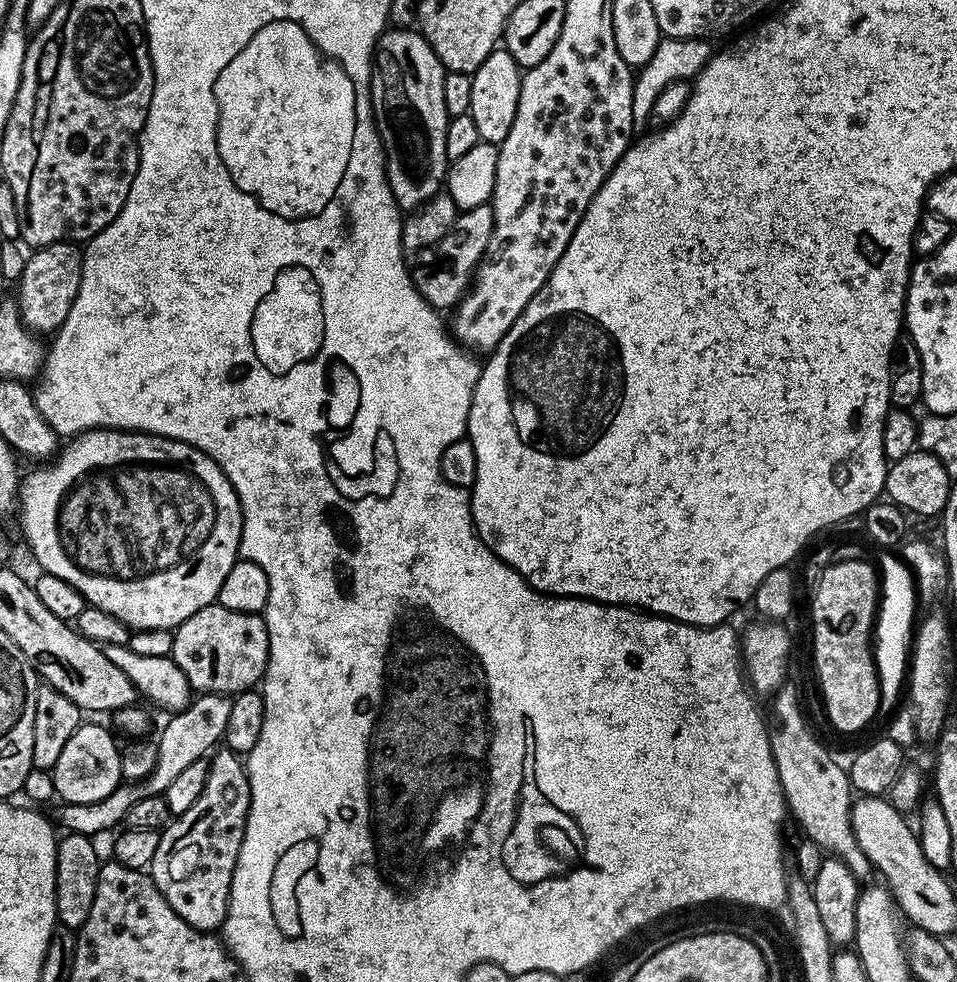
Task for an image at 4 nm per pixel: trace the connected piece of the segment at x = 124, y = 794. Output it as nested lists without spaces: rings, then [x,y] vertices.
[[[223,693],[197,695],[185,709],[168,718],[168,725],[156,740],[158,758],[149,776],[139,782],[121,782],[106,798],[93,804],[61,803],[59,827],[64,827],[69,833],[96,838],[99,832],[108,832],[115,824],[123,825],[134,802],[164,793],[170,782],[174,782],[190,763],[203,759],[223,739],[232,701],[229,695]]]

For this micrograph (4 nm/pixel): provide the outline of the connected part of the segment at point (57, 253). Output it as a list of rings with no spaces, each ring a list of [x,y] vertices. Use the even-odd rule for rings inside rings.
[[[72,242],[37,248],[31,255],[25,259],[24,269],[18,281],[20,316],[24,320],[25,328],[30,328],[37,334],[52,334],[60,329],[62,322],[66,322],[66,314],[70,314],[74,298],[78,298],[84,257],[81,249]]]

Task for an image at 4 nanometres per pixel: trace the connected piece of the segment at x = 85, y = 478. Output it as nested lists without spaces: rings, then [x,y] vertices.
[[[92,428],[88,432],[81,432],[80,435],[71,437],[67,441],[68,444],[57,451],[50,466],[36,466],[32,473],[25,475],[20,482],[20,490],[18,493],[18,513],[20,512],[20,528],[24,531],[24,540],[28,543],[28,548],[32,551],[32,556],[41,564],[43,571],[47,575],[54,578],[62,578],[62,582],[70,582],[70,586],[74,586],[74,590],[78,590],[78,594],[84,596],[85,601],[91,607],[101,608],[106,610],[106,614],[114,614],[114,618],[118,618],[128,627],[129,630],[143,630],[143,629],[169,629],[175,630],[179,624],[186,622],[186,618],[190,618],[194,614],[198,614],[198,610],[202,610],[207,604],[213,603],[219,597],[222,590],[222,581],[225,580],[226,574],[230,574],[230,570],[236,565],[238,553],[240,550],[240,535],[242,534],[242,526],[244,519],[240,513],[240,499],[236,497],[234,486],[226,478],[224,471],[218,467],[217,464],[202,450],[198,450],[194,446],[190,446],[181,440],[171,440],[165,436],[155,436],[149,432],[122,432],[118,428]]]

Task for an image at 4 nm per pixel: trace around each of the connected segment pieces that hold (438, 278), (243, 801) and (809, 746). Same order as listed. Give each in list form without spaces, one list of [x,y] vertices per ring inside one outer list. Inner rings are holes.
[[[491,203],[467,209],[463,214],[457,215],[456,228],[459,230],[449,232],[448,236],[436,245],[436,257],[426,261],[421,268],[411,269],[410,275],[416,281],[416,289],[422,294],[422,298],[426,298],[431,308],[452,310],[463,300],[475,277],[476,267],[480,264],[490,242],[493,226],[494,214]],[[461,230],[464,232],[460,232]]]
[[[217,747],[208,760],[208,777],[206,786],[202,786],[202,794],[198,794],[190,810],[175,817],[160,832],[158,851],[154,853],[150,865],[152,881],[158,886],[162,898],[170,902],[174,914],[178,914],[178,918],[190,922],[190,926],[203,932],[215,933],[224,927],[224,919],[228,916],[232,879],[238,862],[238,854],[242,850],[242,838],[246,834],[251,801],[252,795],[245,761],[229,747]]]
[[[814,737],[805,740],[784,740],[773,743],[772,757],[780,779],[787,811],[805,832],[811,843],[818,845],[829,857],[836,857],[846,864],[860,882],[874,872],[870,858],[858,846],[858,838],[852,829],[852,805],[854,789],[848,779],[845,765],[840,765]]]

